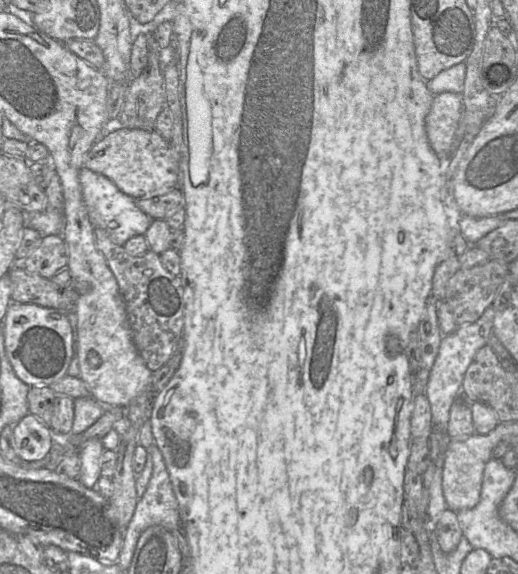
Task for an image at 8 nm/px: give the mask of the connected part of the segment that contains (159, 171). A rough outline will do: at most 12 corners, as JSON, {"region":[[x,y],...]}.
{"region":[[155,130],[105,131],[84,167],[135,200],[180,188]]}

